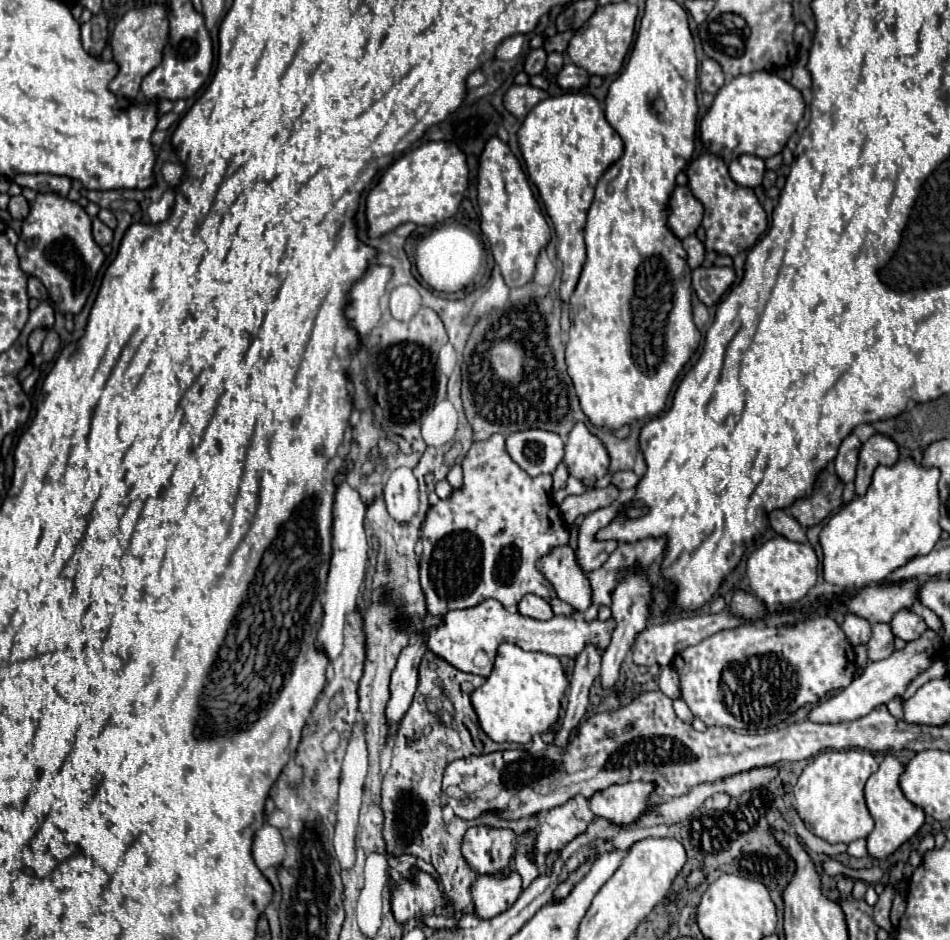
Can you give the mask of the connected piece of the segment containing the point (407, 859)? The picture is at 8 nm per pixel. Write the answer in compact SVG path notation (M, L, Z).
M387 856L387 862L389 862L391 870L397 870L399 874L403 874L403 878L407 878L407 874L411 874L411 866L413 866L415 858L413 856L401 856L401 858Z

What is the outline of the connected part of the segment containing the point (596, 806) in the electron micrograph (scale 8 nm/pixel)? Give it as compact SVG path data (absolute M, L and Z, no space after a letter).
M629 782L615 784L603 792L597 792L589 802L595 816L603 816L613 824L631 824L643 812L647 812L655 802L649 798L653 784Z

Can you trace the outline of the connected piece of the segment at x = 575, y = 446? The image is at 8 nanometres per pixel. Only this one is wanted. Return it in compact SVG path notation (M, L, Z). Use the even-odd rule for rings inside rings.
M577 422L565 442L563 464L571 476L591 488L595 480L607 474L609 456L605 446L587 430L587 426L583 422Z

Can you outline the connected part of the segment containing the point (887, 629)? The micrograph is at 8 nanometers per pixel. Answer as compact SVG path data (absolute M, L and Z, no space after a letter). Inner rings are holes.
M875 624L873 626L873 634L871 640L867 642L867 650L869 650L869 660L883 660L889 658L893 654L893 632L889 624Z

